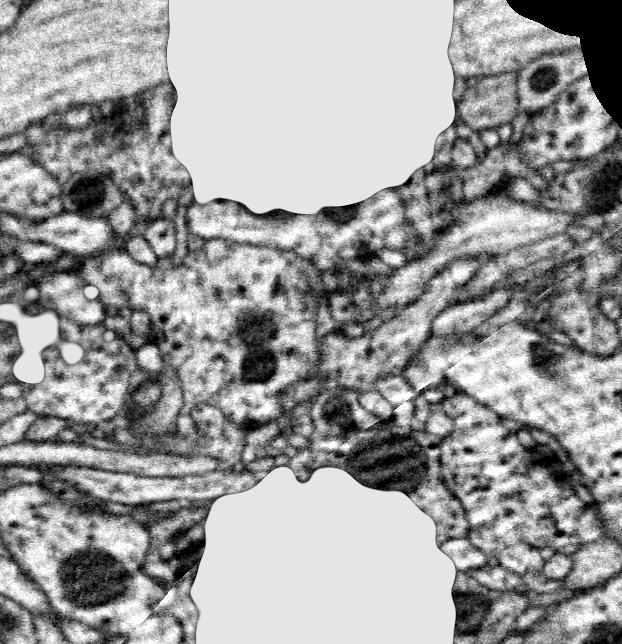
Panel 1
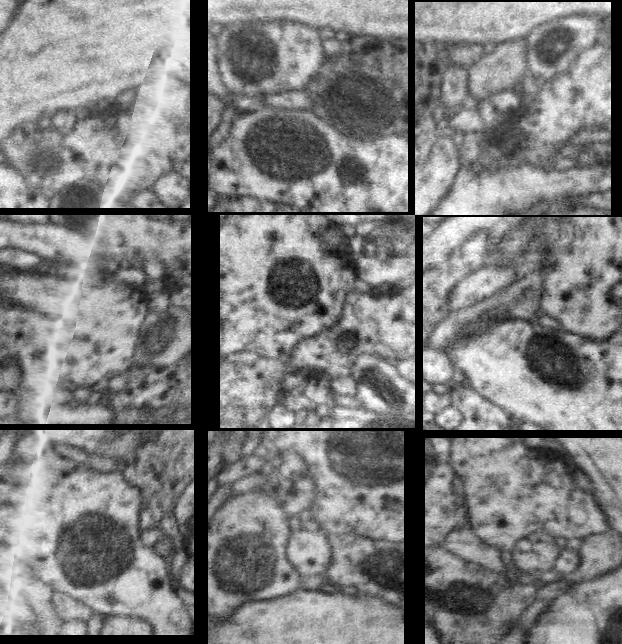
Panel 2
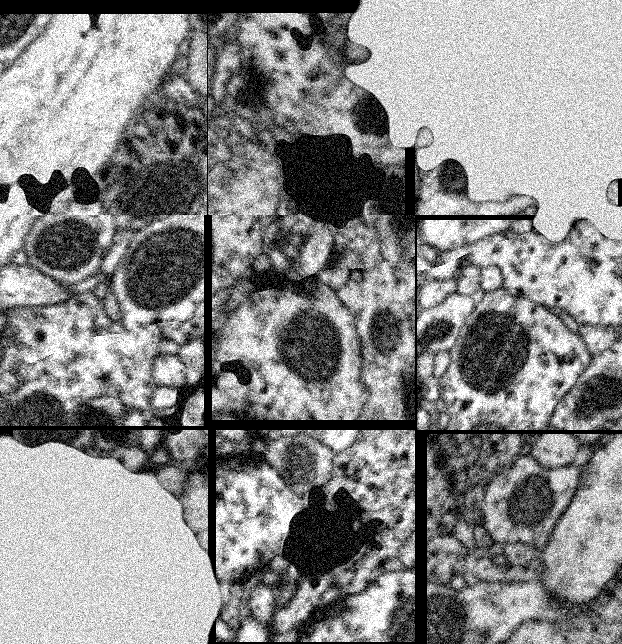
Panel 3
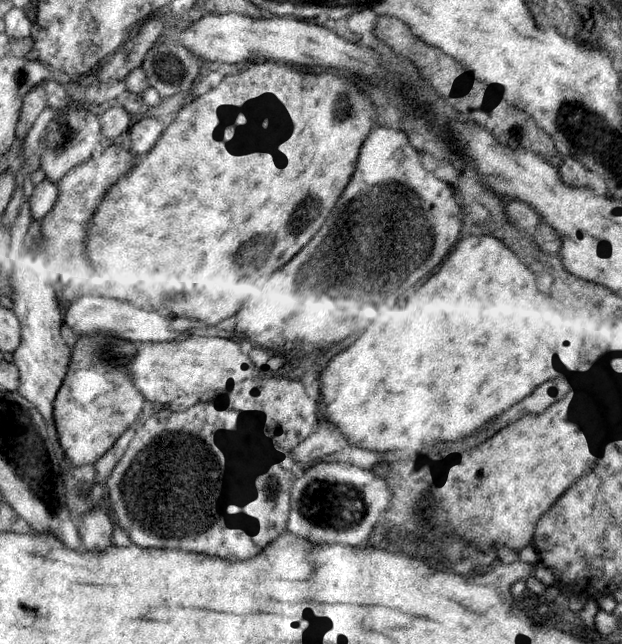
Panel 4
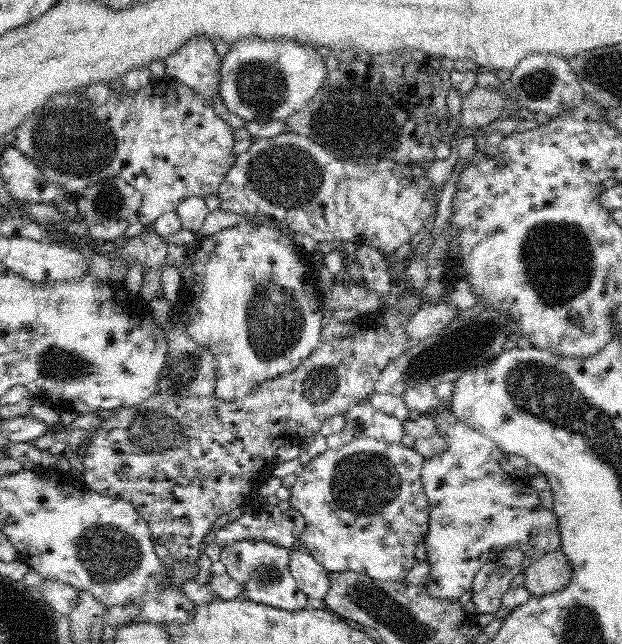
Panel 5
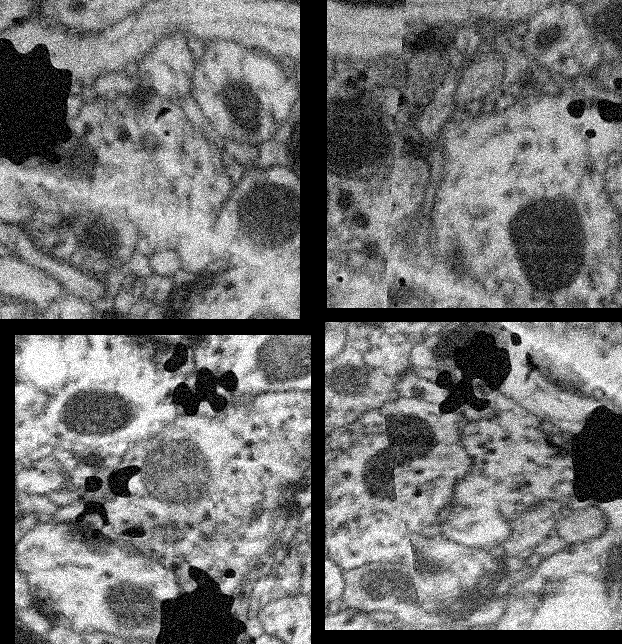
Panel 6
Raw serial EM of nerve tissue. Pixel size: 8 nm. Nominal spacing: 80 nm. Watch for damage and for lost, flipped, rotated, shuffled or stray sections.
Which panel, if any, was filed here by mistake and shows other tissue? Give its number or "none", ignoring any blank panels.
4

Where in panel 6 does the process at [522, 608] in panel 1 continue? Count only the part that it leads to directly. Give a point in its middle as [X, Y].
[455, 580]

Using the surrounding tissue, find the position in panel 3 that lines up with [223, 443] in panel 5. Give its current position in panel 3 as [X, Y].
[384, 466]

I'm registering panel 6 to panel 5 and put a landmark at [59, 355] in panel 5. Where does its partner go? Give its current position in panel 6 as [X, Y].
[87, 402]

